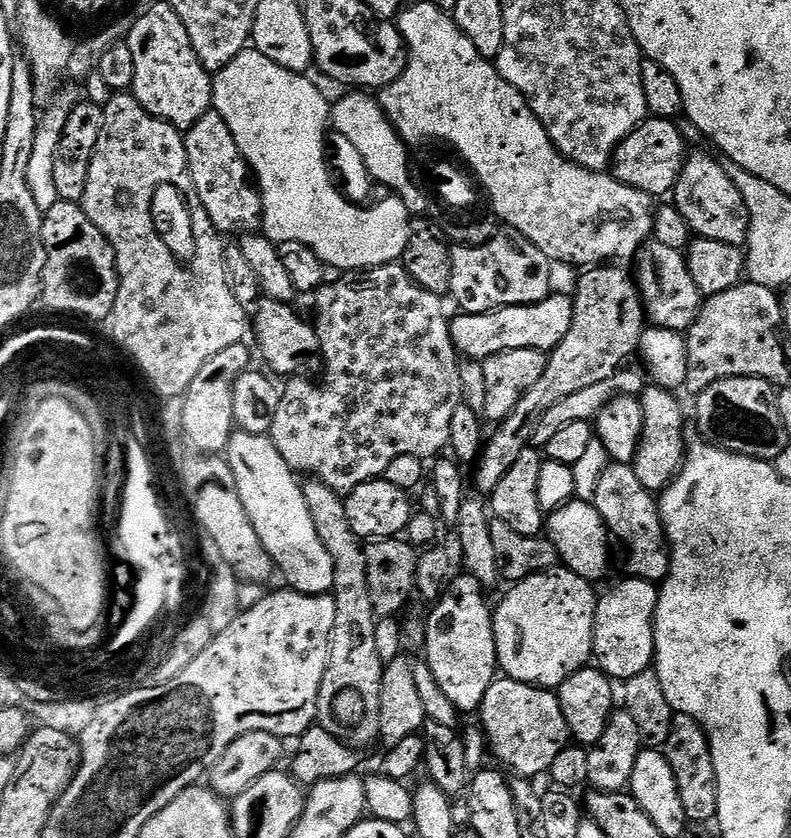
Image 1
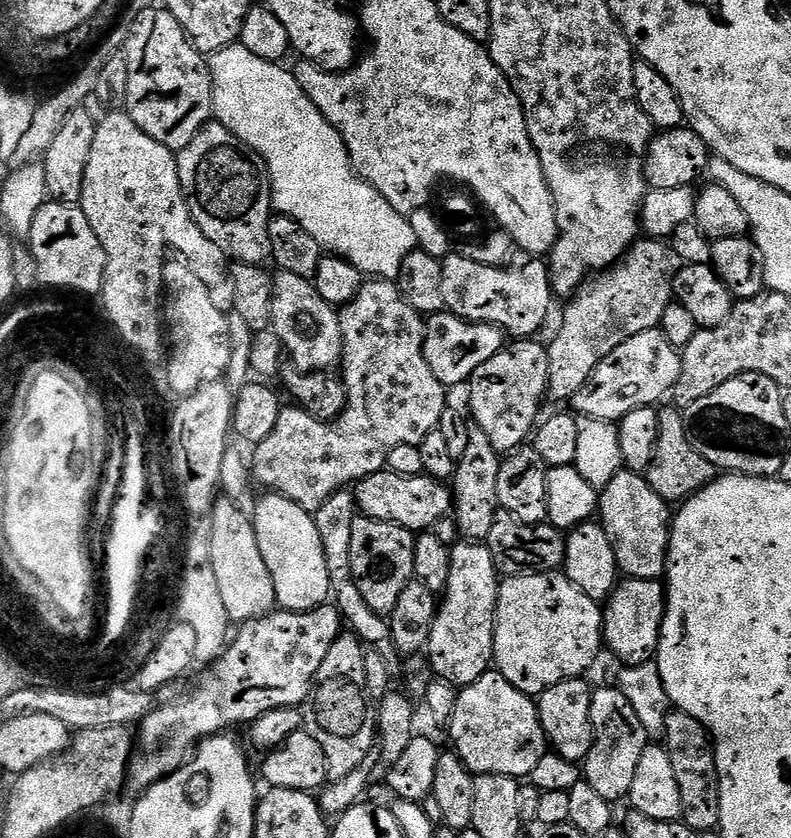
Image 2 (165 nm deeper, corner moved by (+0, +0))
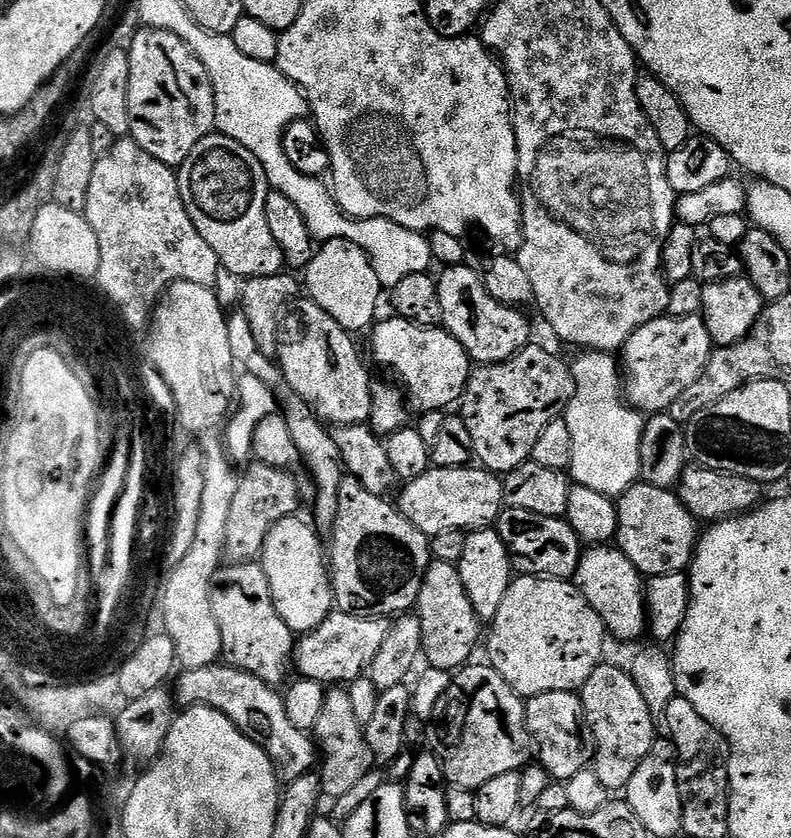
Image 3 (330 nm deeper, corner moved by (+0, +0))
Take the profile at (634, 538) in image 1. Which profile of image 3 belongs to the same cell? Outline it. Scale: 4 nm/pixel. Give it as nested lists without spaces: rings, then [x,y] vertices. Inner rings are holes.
[[[637,482],[618,497],[616,513],[618,530],[615,547],[626,554],[626,558],[630,558],[641,576],[651,578],[658,574],[674,574],[685,571],[691,565],[696,541],[702,532],[675,491]]]

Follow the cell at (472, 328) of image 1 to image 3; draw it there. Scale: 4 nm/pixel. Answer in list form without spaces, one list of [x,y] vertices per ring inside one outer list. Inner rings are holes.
[[[395,314],[389,316],[389,320],[381,319],[371,329],[373,358],[382,367],[400,375],[399,383],[406,399],[415,411],[417,408],[417,413],[451,409],[448,407],[452,403],[453,407],[463,397],[468,378],[474,371],[473,361],[468,359],[462,342],[455,340],[443,327],[415,324]]]

